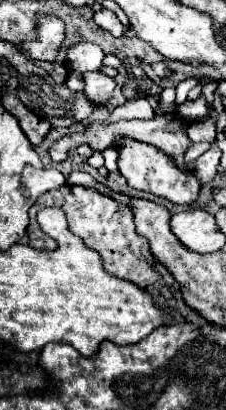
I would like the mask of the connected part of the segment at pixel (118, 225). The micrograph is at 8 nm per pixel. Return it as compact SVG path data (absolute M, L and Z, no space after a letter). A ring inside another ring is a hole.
M67 183L63 187L59 187L59 189L43 193L37 199L37 203L29 209L31 223L27 227L27 235L29 235L29 245L35 247L35 249L57 249L57 243L51 237L43 235L43 231L39 229L39 225L35 221L37 211L43 209L43 207L61 207L63 213L67 215L69 231L75 233L75 235L79 235L89 249L97 251L103 257L105 269L111 275L117 275L117 277L127 279L127 281L133 281L139 287L149 287L155 281L161 279L159 271L155 269L155 259L153 259L153 255L149 251L147 239L135 233L133 217L131 217L131 211L129 211L127 205L123 205L119 201L113 201L111 197L105 197L105 195L97 193L95 189L67 185ZM101 205L107 205L109 209L101 213Z

